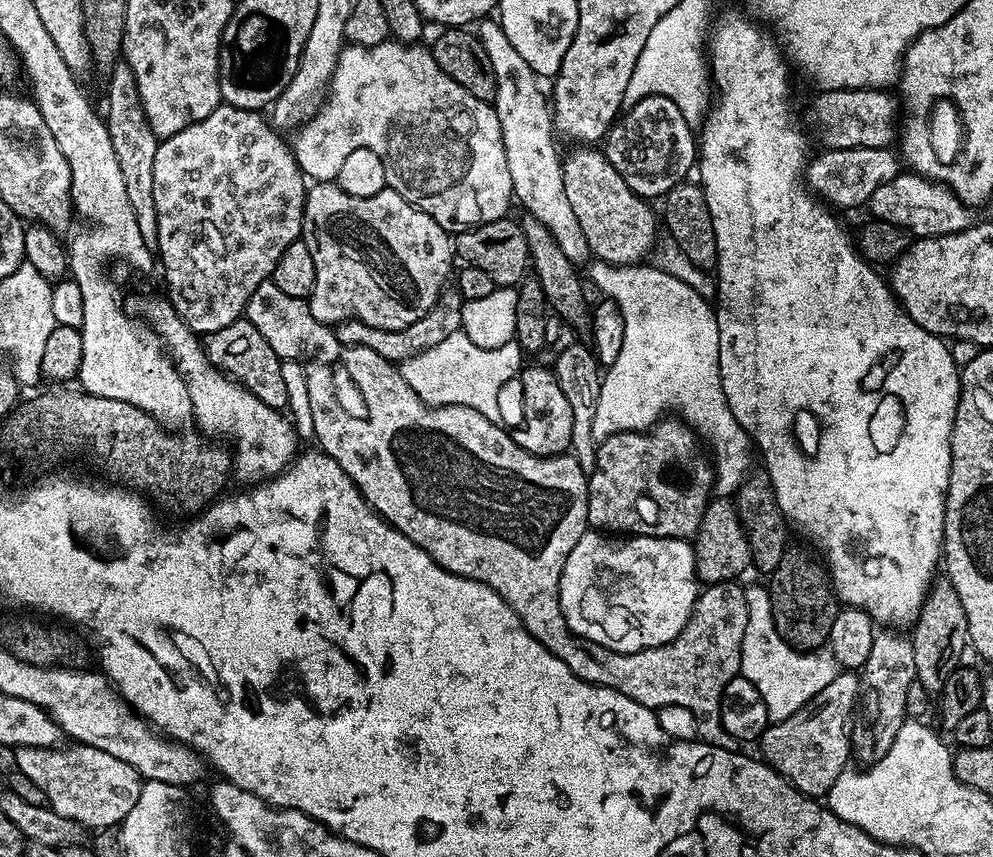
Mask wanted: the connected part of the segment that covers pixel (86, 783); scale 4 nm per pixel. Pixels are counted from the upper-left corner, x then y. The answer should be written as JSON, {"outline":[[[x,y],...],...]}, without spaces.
{"outline":[[[79,742],[71,746],[17,748],[18,766],[42,790],[47,807],[62,814],[62,818],[70,818],[86,830],[116,828],[130,814],[134,802],[138,802],[142,783],[138,770],[122,762],[122,758],[106,754],[106,750]]]}

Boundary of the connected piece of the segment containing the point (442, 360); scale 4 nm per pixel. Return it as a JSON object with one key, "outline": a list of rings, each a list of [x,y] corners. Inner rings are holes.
{"outline":[[[461,330],[426,350],[415,352],[399,365],[399,370],[410,390],[414,390],[424,404],[432,404],[436,408],[447,404],[470,406],[478,410],[478,414],[499,421],[500,391],[519,377],[522,371],[520,356],[522,349],[515,339],[497,348],[483,348],[474,346]]]}

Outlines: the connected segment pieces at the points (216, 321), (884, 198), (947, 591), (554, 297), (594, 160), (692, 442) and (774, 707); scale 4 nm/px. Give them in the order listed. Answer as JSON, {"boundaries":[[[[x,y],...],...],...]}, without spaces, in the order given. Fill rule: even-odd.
{"boundaries":[[[[221,102],[213,112],[206,114],[198,122],[188,124],[178,134],[165,136],[157,143],[154,154],[154,210],[158,218],[158,242],[155,251],[158,253],[158,264],[164,267],[164,284],[168,287],[166,299],[174,306],[174,310],[187,322],[190,330],[197,334],[217,332],[230,322],[244,316],[244,307],[250,302],[250,294],[258,290],[260,283],[269,279],[278,266],[278,258],[282,258],[282,250],[295,240],[301,239],[302,222],[304,221],[304,197],[306,195],[306,177],[298,166],[296,156],[285,143],[278,140],[279,136],[264,120],[259,111],[251,112],[235,108]]],[[[911,170],[901,171],[890,182],[878,186],[870,201],[871,208],[875,219],[894,222],[894,226],[902,226],[916,238],[954,234],[972,227],[974,223],[973,209],[959,200],[956,193],[940,181],[927,180]]],[[[933,579],[920,616],[911,625],[910,639],[914,646],[914,666],[918,683],[930,694],[943,693],[946,681],[961,667],[963,660],[960,659],[964,656],[964,647],[967,649],[970,644],[966,610],[962,610],[962,598],[958,598],[958,590],[954,590],[951,580]]],[[[525,215],[521,219],[520,225],[523,236],[526,238],[529,263],[533,275],[543,287],[543,294],[547,307],[569,328],[587,335],[591,331],[592,317],[590,304],[586,302],[586,296],[577,274],[577,265],[570,262],[558,242],[554,241],[554,236],[542,226],[537,219],[530,215]]],[[[576,146],[573,149],[569,156],[563,157],[562,178],[566,182],[566,198],[582,225],[582,234],[586,234],[589,253],[607,264],[639,264],[647,261],[658,244],[658,216],[652,213],[653,205],[626,186],[622,175],[614,170],[599,147]]],[[[661,418],[651,428],[643,432],[619,432],[610,438],[599,441],[596,449],[596,465],[588,477],[588,522],[593,529],[603,530],[608,534],[631,534],[634,536],[661,536],[691,541],[702,522],[702,514],[709,500],[714,496],[714,464],[710,459],[709,449],[703,440],[692,431],[691,426],[679,418]]],[[[752,584],[744,588],[748,617],[746,618],[746,634],[742,638],[742,654],[740,655],[740,675],[745,676],[762,694],[762,702],[766,702],[766,714],[769,721],[785,720],[798,710],[808,707],[830,682],[834,682],[838,665],[828,650],[802,652],[787,644],[778,634],[776,623],[772,617],[772,603],[765,585]]]]}

